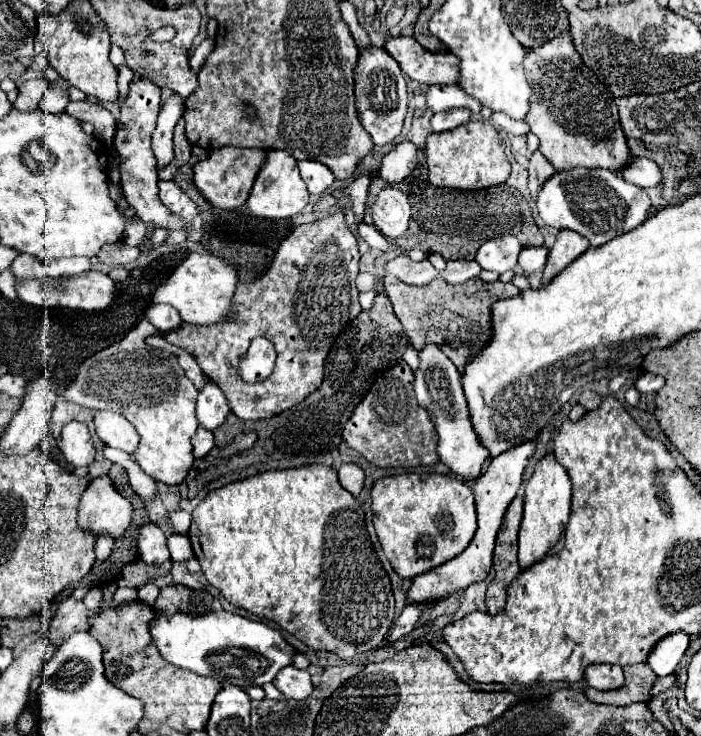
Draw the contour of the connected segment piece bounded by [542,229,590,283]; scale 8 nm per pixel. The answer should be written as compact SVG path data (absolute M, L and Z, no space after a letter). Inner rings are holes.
M568 229L558 231L556 243L554 243L554 247L548 253L548 261L546 261L546 267L544 267L542 283L552 281L554 275L558 275L566 265L570 265L588 247L590 247L590 243L582 235L578 235L574 231L568 231Z

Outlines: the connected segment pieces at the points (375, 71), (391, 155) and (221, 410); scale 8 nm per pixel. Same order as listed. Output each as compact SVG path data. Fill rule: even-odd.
M366 47L360 49L358 65L354 69L354 95L356 95L356 109L360 123L370 133L374 145L390 143L402 129L402 121L408 109L408 93L406 81L400 65L394 57L384 51L382 47Z
M410 141L398 143L394 149L390 149L382 157L378 177L388 185L396 185L396 183L404 181L416 167L416 151L418 151L418 147Z
M208 381L204 389L200 389L198 403L196 403L196 417L200 425L214 431L224 423L228 413L230 413L230 405L226 395L214 381Z

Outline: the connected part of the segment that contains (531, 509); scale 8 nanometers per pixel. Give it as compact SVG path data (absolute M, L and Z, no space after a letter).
M546 453L536 463L524 487L524 519L518 534L520 569L530 567L536 559L542 559L552 545L556 545L570 517L570 497L572 497L572 483L566 469L558 463L554 453Z

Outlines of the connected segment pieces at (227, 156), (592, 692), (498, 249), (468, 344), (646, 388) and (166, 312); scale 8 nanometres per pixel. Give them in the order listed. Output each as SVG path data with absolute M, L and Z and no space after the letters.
M216 149L208 155L208 159L202 159L194 167L194 183L204 195L206 201L210 201L214 207L220 209L238 209L246 203L250 189L254 185L254 179L260 171L260 167L266 161L266 149Z
M646 663L626 665L624 677L626 677L624 685L618 687L616 691L600 691L600 689L586 687L584 693L594 703L614 705L614 707L628 707L632 703L650 699L650 689L652 689L652 683L656 681L656 673Z
M504 235L498 239L486 241L476 253L476 263L486 271L504 273L514 269L520 251L522 251L522 245L516 241L516 237Z
M394 275L384 277L384 291L390 297L394 313L400 319L404 333L408 335L414 349L420 351L426 343L436 343L452 359L458 371L464 369L468 357L476 355L488 343L490 337L488 309L492 307L492 301L516 297L520 293L520 289L516 289L512 283L500 283L500 281L482 283L480 279L470 279L464 285L450 285L442 277L436 277L426 285L414 287L404 285Z
M642 373L642 375L634 381L634 387L636 387L640 393L656 393L662 385L664 385L664 377L654 375L654 373Z
M150 305L146 311L146 319L158 329L158 331L170 331L182 325L180 313L170 305Z

